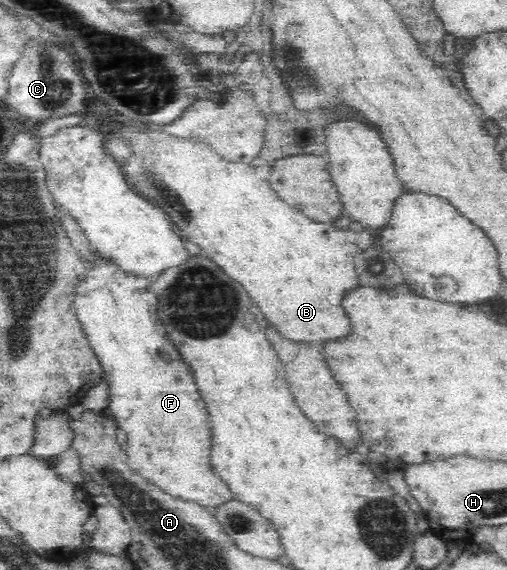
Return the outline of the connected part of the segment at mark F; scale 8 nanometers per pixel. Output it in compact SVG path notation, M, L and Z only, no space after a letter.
M97 253L97 257L92 259L92 261L93 263L91 263L91 267L87 269L87 273L83 275L83 279L79 279L79 283L75 285L75 313L83 327L83 331L85 331L85 335L87 335L89 343L91 343L91 347L93 347L93 351L95 351L95 355L99 357L99 363L101 363L101 367L103 367L103 379L109 383L109 405L107 405L107 411L109 411L109 415L113 415L113 418L117 421L117 425L119 425L119 429L123 429L123 431L127 433L127 445L129 445L129 449L124 452L125 457L127 457L127 462L131 468L141 473L144 478L149 479L149 481L157 481L155 485L159 485L165 493L169 493L169 495L173 495L173 497L181 497L181 499L185 499L185 501L195 499L195 501L201 503L204 508L212 510L218 505L221 505L223 501L229 501L229 499L231 499L231 491L227 489L227 485L223 485L223 481L221 481L215 473L211 473L211 429L209 429L209 411L207 411L207 405L203 403L203 399L201 399L201 395L199 395L199 389L197 389L197 385L195 385L193 371L191 371L191 367L181 359L181 355L179 355L179 351L177 351L177 346L171 343L169 333L167 333L163 321L155 315L155 313L157 313L157 295L155 295L155 291L151 291L150 288L151 285L155 283L156 278L139 277L139 275L133 277L133 273L123 271L113 259L105 259L105 257L101 257L99 253Z

